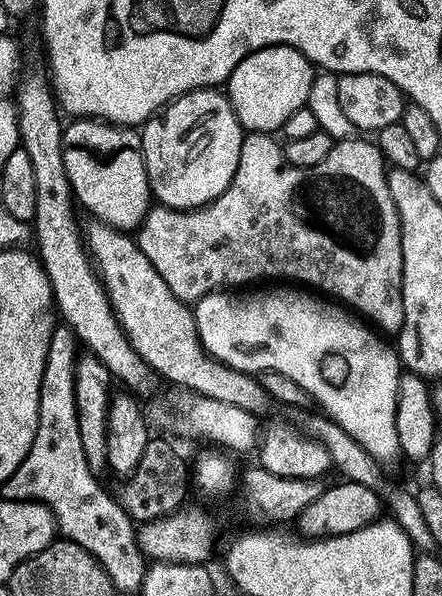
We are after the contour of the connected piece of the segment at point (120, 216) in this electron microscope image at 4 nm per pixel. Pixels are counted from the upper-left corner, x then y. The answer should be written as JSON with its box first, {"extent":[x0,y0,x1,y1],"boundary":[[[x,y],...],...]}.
{"extent":[63,145,153,231],"boundary":[[[68,145],[63,151],[63,159],[76,203],[82,209],[84,206],[92,214],[92,219],[120,231],[138,231],[143,218],[153,205],[143,151],[138,145],[119,146],[116,150],[105,151],[104,154],[94,154],[83,146]]]}

